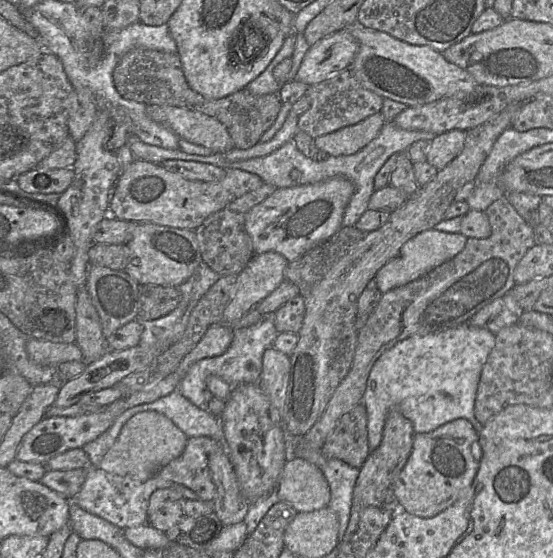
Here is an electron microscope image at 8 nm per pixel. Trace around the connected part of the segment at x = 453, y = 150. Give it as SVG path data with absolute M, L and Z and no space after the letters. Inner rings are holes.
M452 130L436 136L430 141L426 161L438 169L444 169L462 151L466 131Z

